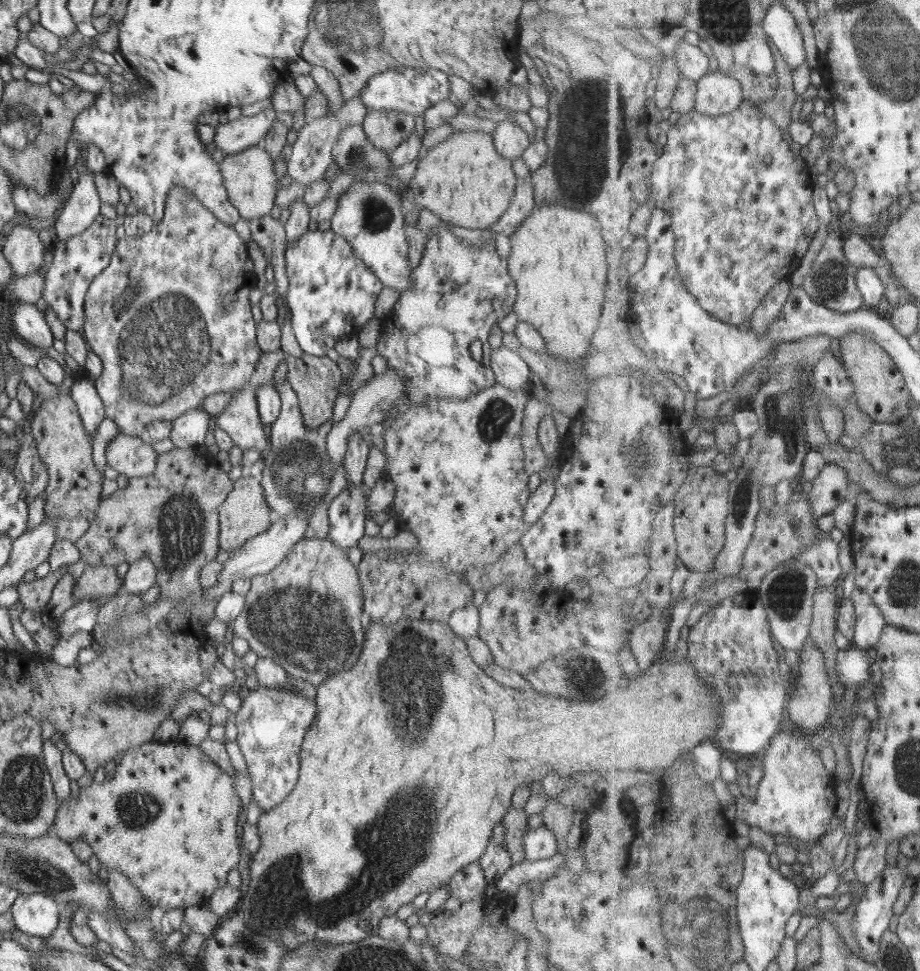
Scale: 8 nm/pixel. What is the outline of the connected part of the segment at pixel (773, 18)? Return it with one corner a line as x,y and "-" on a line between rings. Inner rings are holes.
782,2
774,5
767,13
764,25
768,36
778,46
784,54
784,59
792,65
794,70
808,64
806,38
792,10
788,10

